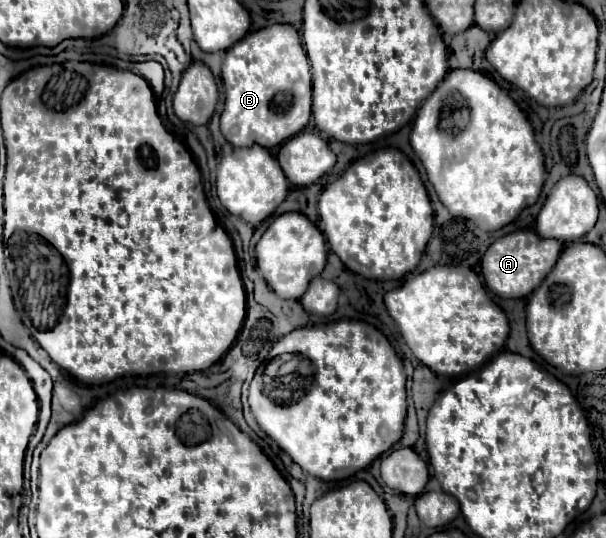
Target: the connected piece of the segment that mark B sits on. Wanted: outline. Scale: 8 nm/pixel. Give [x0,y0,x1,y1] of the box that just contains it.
[221,23,312,149]

